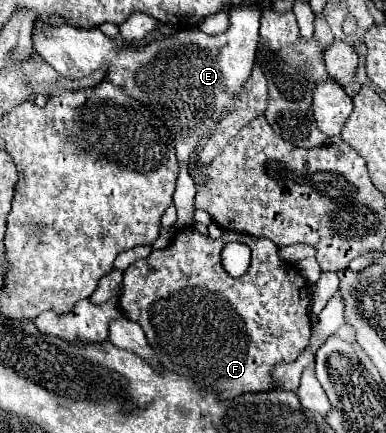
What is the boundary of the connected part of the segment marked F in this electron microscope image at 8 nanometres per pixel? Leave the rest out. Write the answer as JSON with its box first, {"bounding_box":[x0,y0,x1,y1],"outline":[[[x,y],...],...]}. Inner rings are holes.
{"bounding_box":[119,228,311,398],"outline":[[[185,228],[177,232],[169,246],[153,250],[147,260],[137,260],[125,270],[119,306],[129,320],[141,324],[149,344],[157,350],[167,370],[185,374],[205,388],[217,390],[221,398],[271,390],[271,368],[275,364],[295,362],[307,348],[311,336],[309,284],[299,268],[281,260],[277,252],[279,248],[269,238],[225,230],[221,238],[215,240],[209,234],[199,234],[195,228]],[[233,240],[251,248],[251,266],[239,278],[229,276],[221,264],[221,248]]]}

